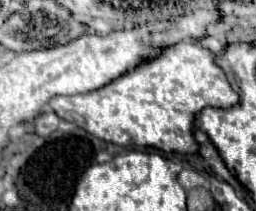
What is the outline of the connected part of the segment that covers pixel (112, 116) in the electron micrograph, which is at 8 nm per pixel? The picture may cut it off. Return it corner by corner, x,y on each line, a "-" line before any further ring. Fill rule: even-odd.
178,42
174,46
168,46
164,52
160,52
156,58
146,60
138,64
134,70
128,70
126,74
118,76
114,82
76,96
58,96
48,102
48,108
58,114
58,118
66,122
74,122
82,130
118,144
118,146
154,146
162,152
196,152
198,144
192,136
194,128
194,116
206,106
218,106
218,108
230,108
238,102
238,94
230,88
224,70
214,62
214,54
198,44
192,42

